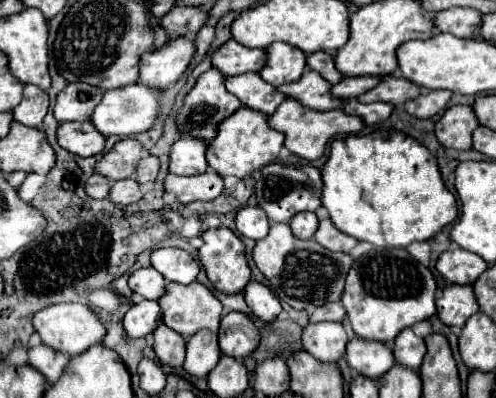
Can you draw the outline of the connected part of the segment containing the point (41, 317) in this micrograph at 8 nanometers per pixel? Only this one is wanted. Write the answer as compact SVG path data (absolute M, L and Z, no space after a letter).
M75 302L75 304L53 304L49 308L39 310L33 318L33 326L35 326L37 334L41 336L43 344L47 344L49 348L55 348L59 352L67 352L69 356L77 356L77 354L85 352L87 348L99 344L107 334L107 328L97 318L97 314L89 306L79 304L79 302Z

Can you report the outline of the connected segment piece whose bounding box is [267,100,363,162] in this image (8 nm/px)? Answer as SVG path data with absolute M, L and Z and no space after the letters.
M283 100L279 108L267 116L267 122L271 128L277 132L285 134L285 148L305 160L317 160L323 156L325 146L335 138L335 136L347 136L347 134L357 134L363 128L363 122L359 122L357 116L349 116L343 110L327 110L327 112L307 112L307 108L299 108L295 100Z

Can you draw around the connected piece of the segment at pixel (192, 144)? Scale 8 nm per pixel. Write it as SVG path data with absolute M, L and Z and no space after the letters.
M181 136L169 152L169 172L177 176L203 174L207 170L205 160L207 144L203 140L193 140L191 136Z

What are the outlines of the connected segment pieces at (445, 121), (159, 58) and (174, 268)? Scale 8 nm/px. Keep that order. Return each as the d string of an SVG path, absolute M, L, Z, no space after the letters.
M451 106L435 124L435 134L445 148L471 150L471 134L479 126L471 106Z
M185 36L183 40L175 40L175 44L167 42L163 48L143 54L139 64L139 82L153 90L167 90L167 86L175 84L185 72L193 52L195 42L191 36Z
M159 248L151 254L151 264L167 280L179 284L191 284L199 274L199 262L181 248Z

